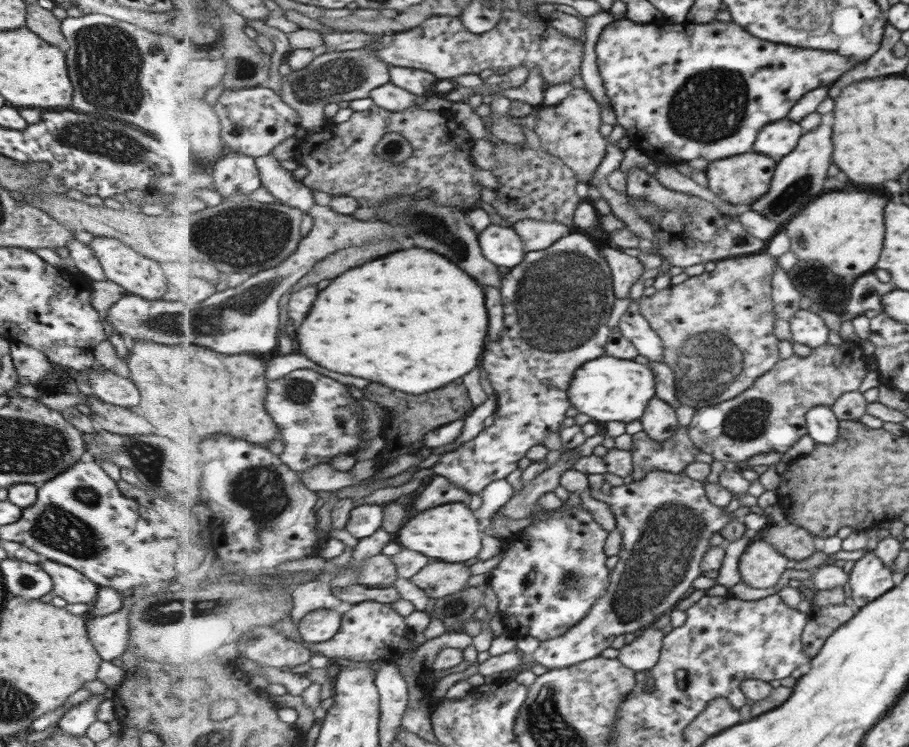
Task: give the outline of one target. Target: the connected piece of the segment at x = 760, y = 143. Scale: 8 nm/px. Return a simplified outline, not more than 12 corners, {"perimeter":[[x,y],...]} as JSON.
{"perimeter":[[787,117],[759,132],[755,148],[767,156],[795,150],[801,124]]}

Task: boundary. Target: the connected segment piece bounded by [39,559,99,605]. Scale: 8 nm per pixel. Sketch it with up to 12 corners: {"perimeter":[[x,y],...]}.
{"perimeter":[[47,559],[52,594],[91,605],[99,587],[73,568]]}

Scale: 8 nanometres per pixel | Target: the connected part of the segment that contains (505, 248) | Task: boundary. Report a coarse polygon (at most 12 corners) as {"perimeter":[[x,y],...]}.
{"perimeter":[[491,224],[478,233],[482,254],[515,268],[527,254],[512,227]]}

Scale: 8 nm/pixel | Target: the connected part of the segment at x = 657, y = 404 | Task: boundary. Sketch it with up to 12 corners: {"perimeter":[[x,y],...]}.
{"perimeter":[[652,398],[640,418],[655,440],[679,430],[676,406]]}

